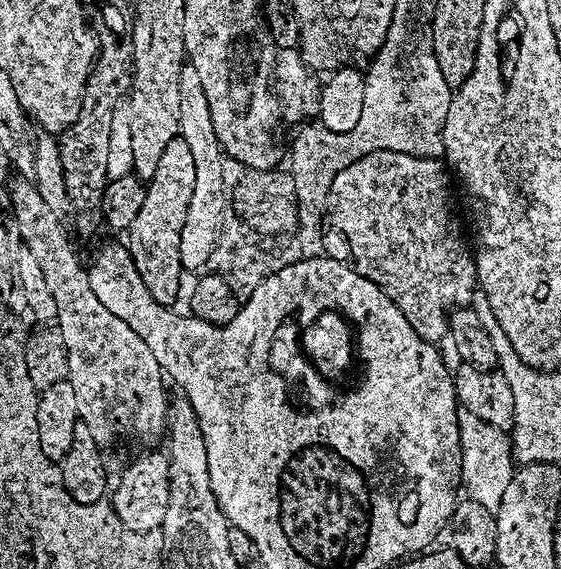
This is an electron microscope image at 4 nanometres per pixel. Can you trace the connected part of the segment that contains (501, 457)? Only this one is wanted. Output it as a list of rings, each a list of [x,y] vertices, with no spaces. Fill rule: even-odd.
[[[466,408],[466,428],[458,426],[458,437],[466,436],[466,448],[459,448],[458,476],[465,497],[478,502],[489,512],[497,513],[500,502],[505,499],[508,486],[513,484],[516,465],[513,459],[513,445],[509,435],[495,427],[488,426]]]

